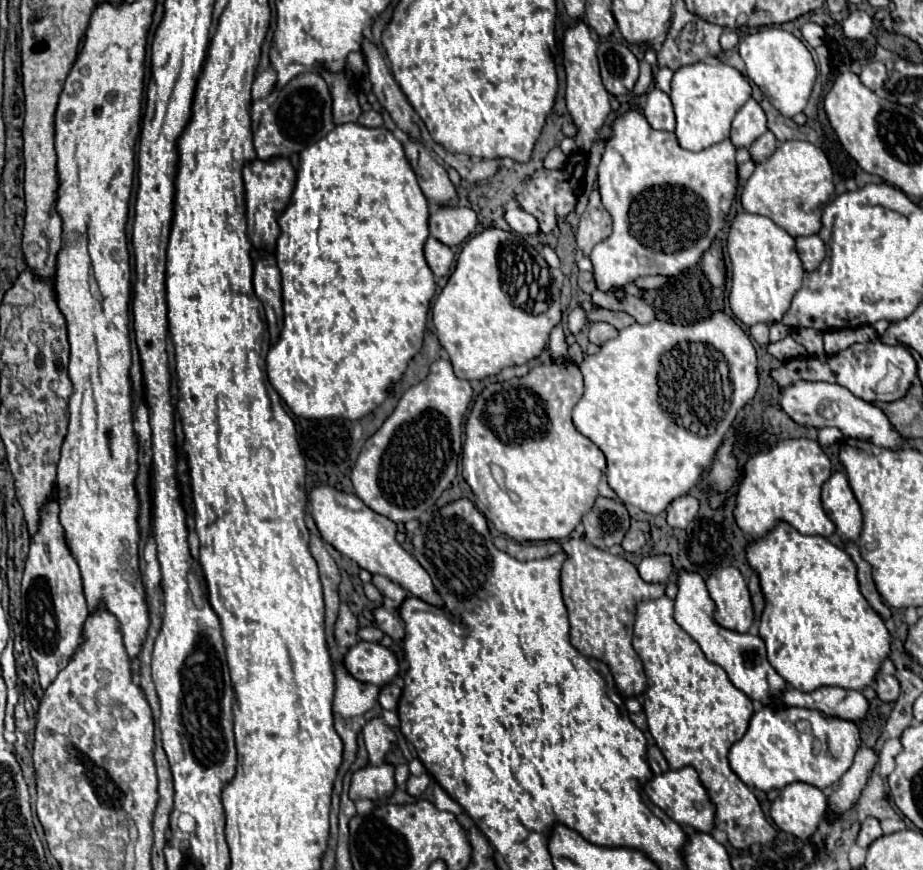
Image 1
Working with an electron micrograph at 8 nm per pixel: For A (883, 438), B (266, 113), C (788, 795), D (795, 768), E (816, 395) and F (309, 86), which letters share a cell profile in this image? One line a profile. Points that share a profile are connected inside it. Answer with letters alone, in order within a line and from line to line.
A E
B F
C
D

